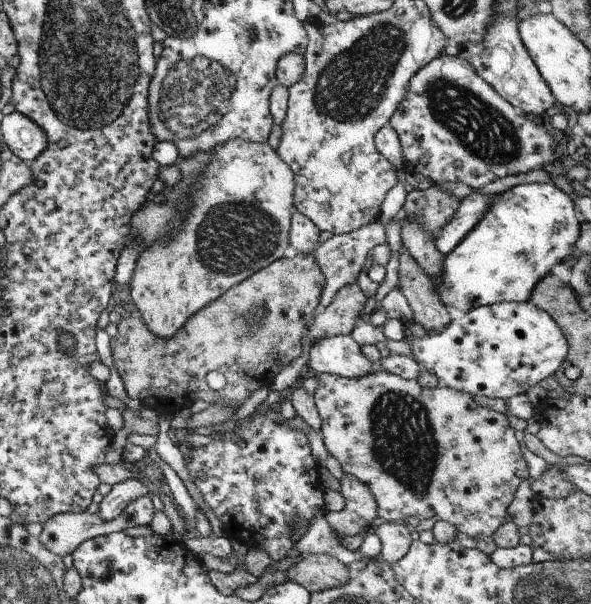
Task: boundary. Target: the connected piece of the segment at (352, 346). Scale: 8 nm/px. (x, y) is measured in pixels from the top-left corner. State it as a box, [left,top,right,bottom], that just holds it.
[307,334,376,378]

